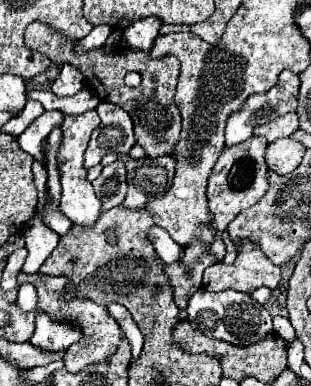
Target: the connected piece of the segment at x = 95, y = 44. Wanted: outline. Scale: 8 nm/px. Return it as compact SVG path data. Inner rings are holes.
M103 24L95 26L95 28L89 32L87 38L77 40L77 42L79 42L79 44L77 44L79 52L81 52L81 50L89 50L89 48L101 48L101 46L105 46L105 40L109 38L109 34L111 34L111 28L109 28L109 26L103 26Z

